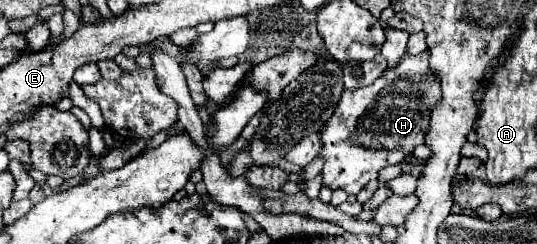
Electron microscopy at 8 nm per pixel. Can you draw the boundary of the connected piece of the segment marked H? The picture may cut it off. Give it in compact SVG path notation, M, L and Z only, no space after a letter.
M428 51L420 55L404 53L398 65L388 67L372 85L352 91L346 89L342 93L334 115L320 131L322 151L318 157L324 159L322 185L358 195L368 181L378 177L382 167L400 163L416 145L424 143L426 129L430 127L430 113L442 93L438 77L430 73L428 57Z

